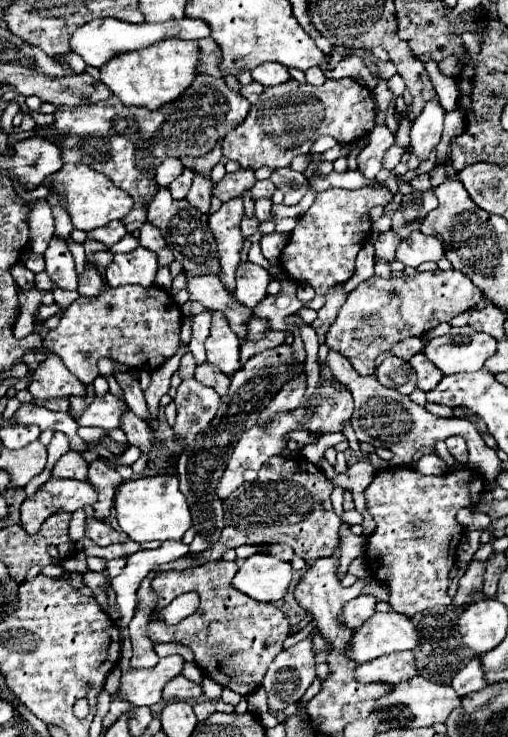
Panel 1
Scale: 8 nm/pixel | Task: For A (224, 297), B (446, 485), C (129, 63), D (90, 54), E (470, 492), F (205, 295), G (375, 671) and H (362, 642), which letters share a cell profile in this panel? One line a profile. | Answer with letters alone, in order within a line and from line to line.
A F
B E
C
D
G
H

